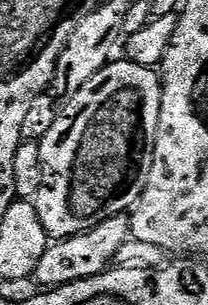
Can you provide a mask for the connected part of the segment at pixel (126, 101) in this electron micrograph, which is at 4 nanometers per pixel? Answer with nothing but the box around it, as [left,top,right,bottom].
[37,60,163,240]

